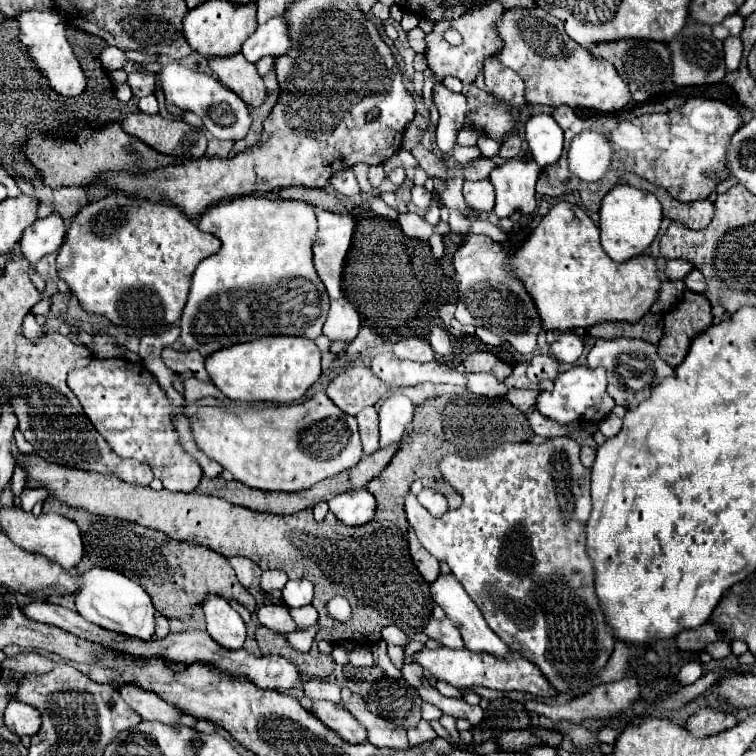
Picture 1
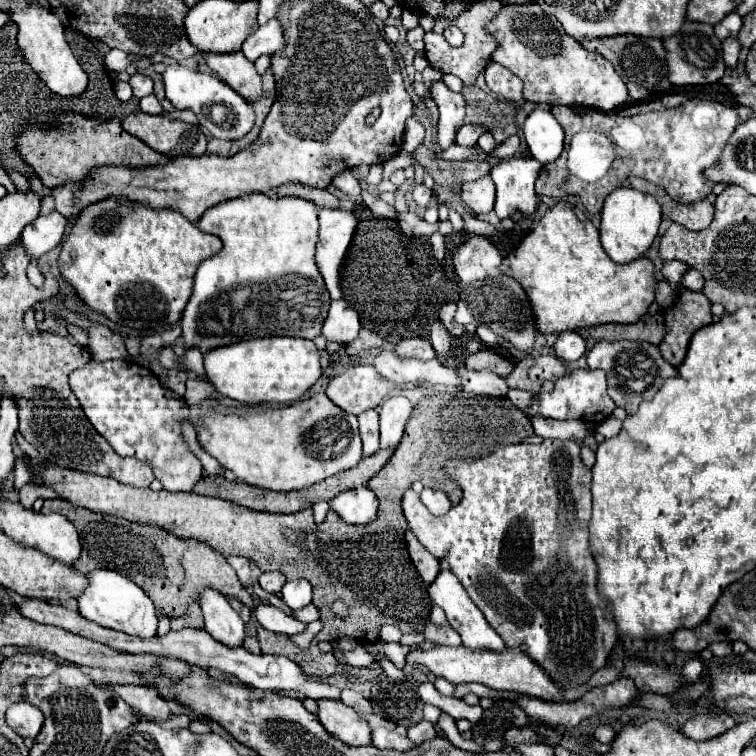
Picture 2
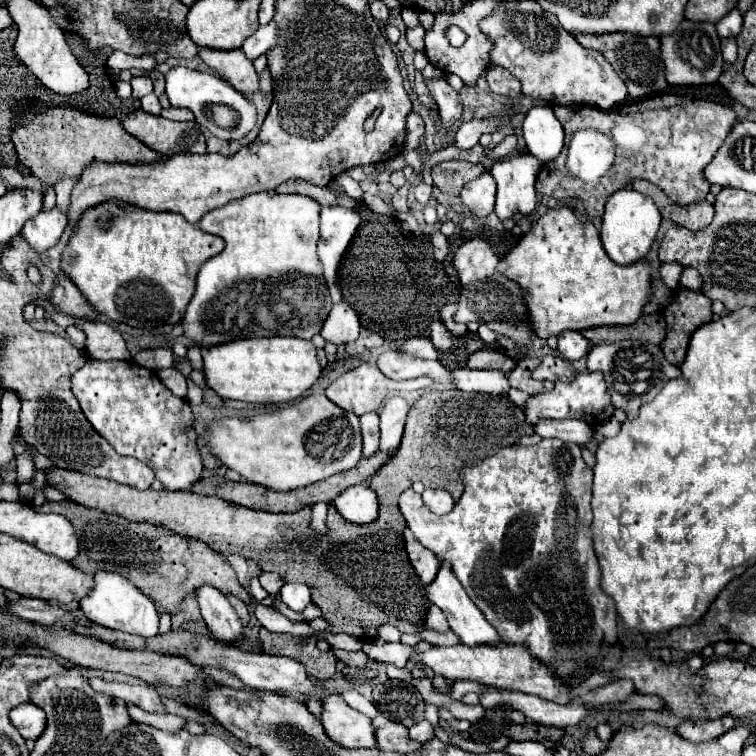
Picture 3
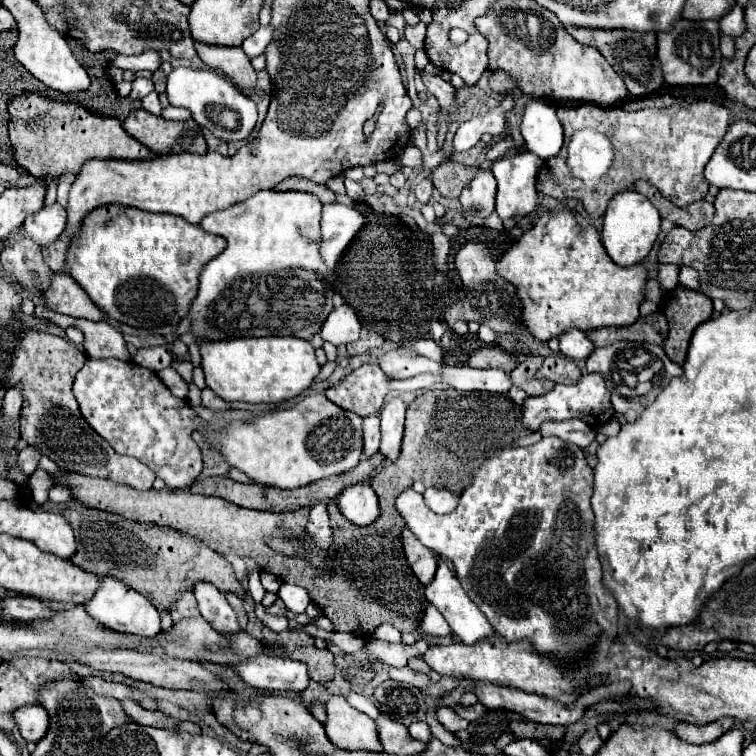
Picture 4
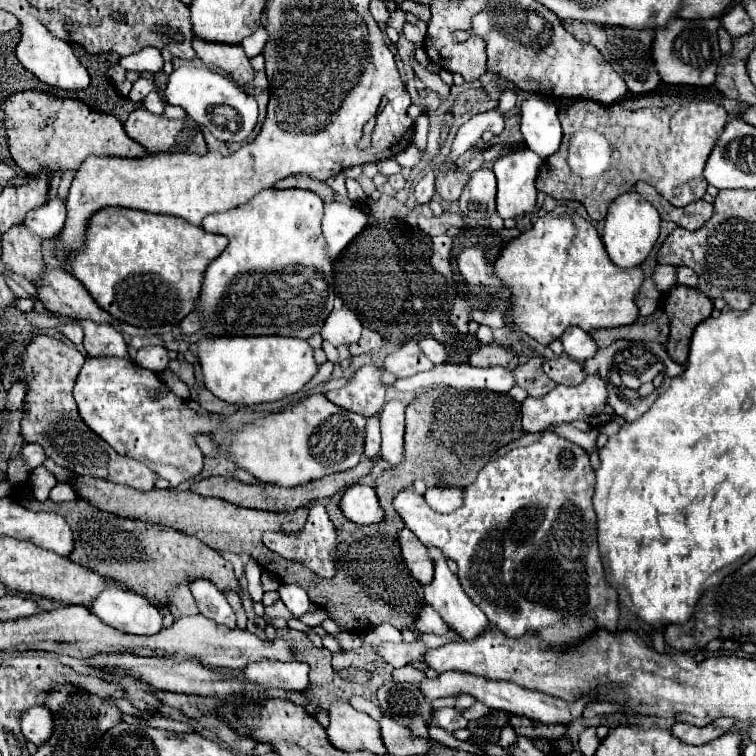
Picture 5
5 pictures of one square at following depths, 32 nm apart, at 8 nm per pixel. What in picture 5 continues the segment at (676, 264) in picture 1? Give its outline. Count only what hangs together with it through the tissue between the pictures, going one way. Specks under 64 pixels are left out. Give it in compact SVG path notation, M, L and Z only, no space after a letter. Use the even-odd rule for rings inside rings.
M656 266L654 274L652 274L658 292L668 292L668 288L672 288L672 284L676 284L676 268L672 266Z

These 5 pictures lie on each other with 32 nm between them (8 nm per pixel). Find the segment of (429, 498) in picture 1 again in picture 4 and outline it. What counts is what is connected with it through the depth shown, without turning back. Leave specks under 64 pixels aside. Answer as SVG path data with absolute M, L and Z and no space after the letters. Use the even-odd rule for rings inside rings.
M426 488L424 502L436 514L450 514L458 506L460 496L454 494L454 492L450 492L448 488Z

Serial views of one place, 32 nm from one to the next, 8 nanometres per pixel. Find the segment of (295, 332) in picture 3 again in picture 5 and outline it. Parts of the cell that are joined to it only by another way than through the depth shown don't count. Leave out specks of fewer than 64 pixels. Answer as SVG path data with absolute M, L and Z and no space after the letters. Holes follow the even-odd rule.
M266 188L244 206L206 216L202 228L212 234L226 236L230 244L208 266L204 274L202 294L198 300L204 318L202 332L208 336L276 334L276 336L294 336L302 340L308 340L312 334L318 334L324 326L324 320L332 312L336 298L332 290L332 264L328 260L326 242L320 230L322 214L324 214L324 202L316 192L302 188L286 188L286 190Z

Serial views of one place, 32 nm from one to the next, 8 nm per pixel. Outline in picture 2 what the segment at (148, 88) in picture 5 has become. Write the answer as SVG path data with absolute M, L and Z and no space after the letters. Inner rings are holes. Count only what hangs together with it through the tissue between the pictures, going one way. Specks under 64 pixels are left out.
M134 74L134 76L130 78L130 86L132 86L136 98L142 98L142 96L152 94L152 78L150 78L150 76Z

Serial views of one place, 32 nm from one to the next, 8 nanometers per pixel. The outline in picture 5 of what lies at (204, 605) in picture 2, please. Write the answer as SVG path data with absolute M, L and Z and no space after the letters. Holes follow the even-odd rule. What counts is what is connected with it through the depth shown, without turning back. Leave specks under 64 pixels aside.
M196 578L188 586L190 586L190 592L192 592L198 608L200 608L200 614L214 620L216 624L236 628L234 610L230 608L224 594L212 582L208 582L204 578Z

